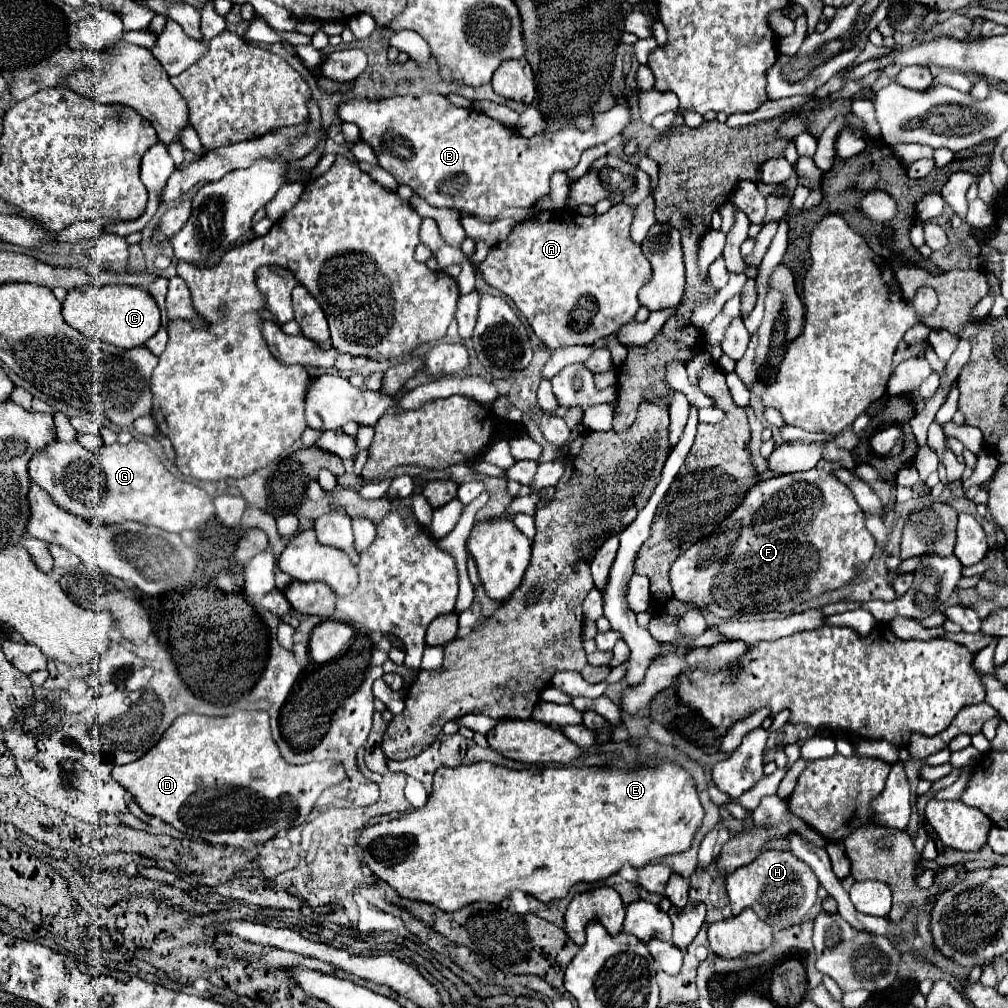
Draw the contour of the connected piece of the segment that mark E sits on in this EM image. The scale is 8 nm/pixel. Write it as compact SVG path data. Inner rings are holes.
M664 760L652 768L636 768L636 770L614 770L614 768L526 768L526 770L512 770L504 766L492 766L490 762L478 762L472 766L458 766L458 768L440 768L434 774L434 788L426 802L426 806L418 810L406 810L406 812L390 812L372 818L362 830L360 838L356 840L360 846L362 864L376 874L380 880L388 882L398 896L434 904L444 912L456 912L464 906L470 906L474 902L490 902L498 904L502 902L512 890L522 890L540 902L552 902L554 898L566 898L568 890L578 882L598 882L606 880L608 876L616 874L622 866L646 866L662 856L678 854L688 850L692 842L692 834L698 830L700 820L704 816L704 808L698 800L696 786L690 778L690 774Z

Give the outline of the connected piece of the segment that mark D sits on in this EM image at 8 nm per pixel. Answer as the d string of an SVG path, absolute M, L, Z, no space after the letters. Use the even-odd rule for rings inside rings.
M238 710L230 716L200 716L200 714L184 714L180 718L174 720L174 724L162 734L160 742L142 758L138 758L136 762L124 764L124 766L116 766L112 768L112 778L124 786L126 792L132 794L132 798L136 800L136 804L148 814L148 816L158 816L162 822L174 826L176 830L188 834L188 836L198 836L210 844L220 844L220 846L234 846L234 848L248 848L252 844L264 844L266 840L274 838L280 830L290 828L290 826L298 826L306 820L306 816L310 814L312 806L316 804L318 796L328 788L334 786L336 782L344 780L344 768L338 766L338 762L308 762L302 766L292 766L288 762L284 762L276 742L270 736L270 724L268 724L268 714L266 712L248 712L248 710Z

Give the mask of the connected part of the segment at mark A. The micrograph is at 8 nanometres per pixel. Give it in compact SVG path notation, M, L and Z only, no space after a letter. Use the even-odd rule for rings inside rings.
M614 204L600 216L582 216L566 208L542 210L522 224L516 224L506 240L492 246L486 260L478 264L478 272L484 282L514 300L536 336L550 350L574 344L594 344L600 338L616 334L624 324L634 320L640 308L638 290L652 278L652 268L642 254L642 246L630 236L632 220L634 208L626 204Z

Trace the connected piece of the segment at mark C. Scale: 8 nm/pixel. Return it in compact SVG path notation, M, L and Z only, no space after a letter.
M88 284L68 290L62 302L62 318L68 326L88 338L100 338L118 348L136 348L152 338L160 328L160 308L144 288L132 286L96 286Z

